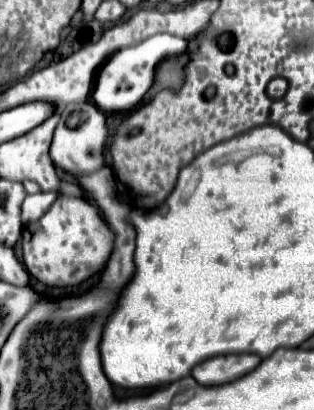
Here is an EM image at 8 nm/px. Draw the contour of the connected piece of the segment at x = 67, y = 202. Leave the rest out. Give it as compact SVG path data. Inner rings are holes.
M60 194L58 200L50 206L50 210L36 222L28 222L22 228L22 252L24 252L24 264L28 272L48 284L48 286L76 286L90 278L94 272L98 272L106 262L112 252L112 228L104 224L104 218L100 216L100 210L84 200L84 198L74 198L74 196L64 196Z

